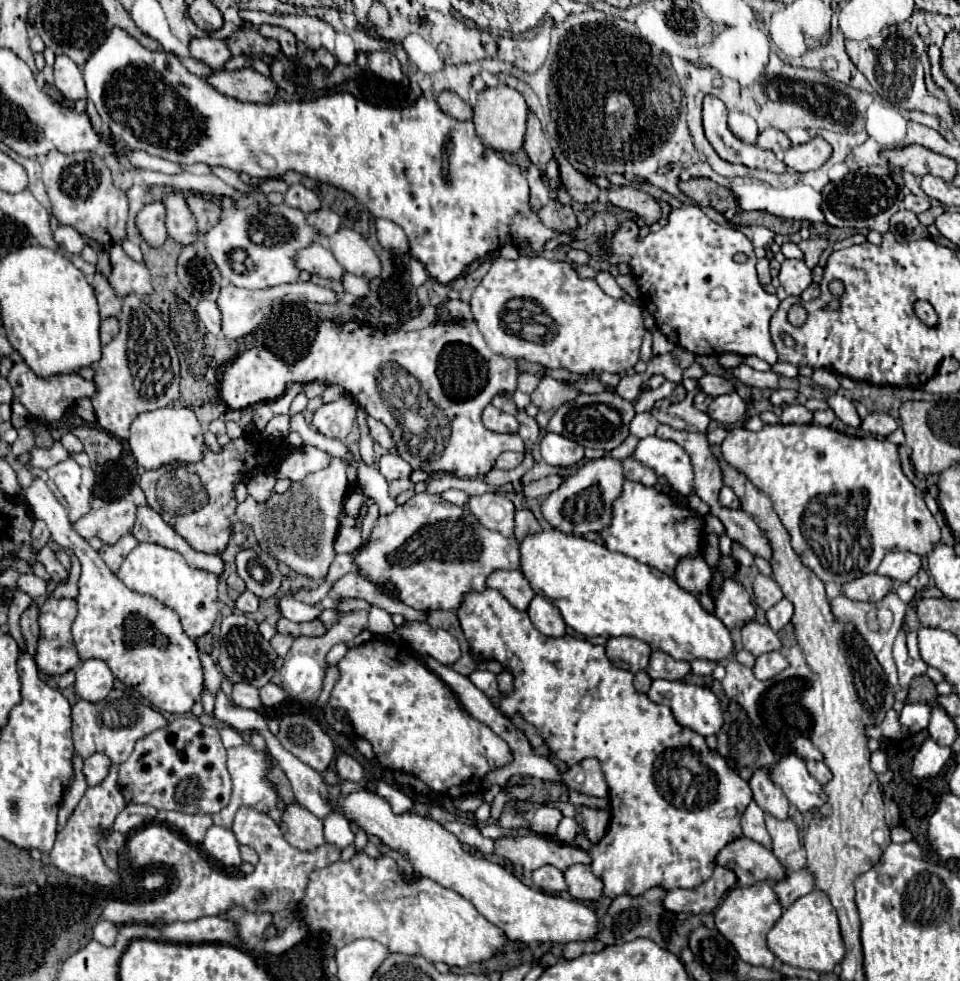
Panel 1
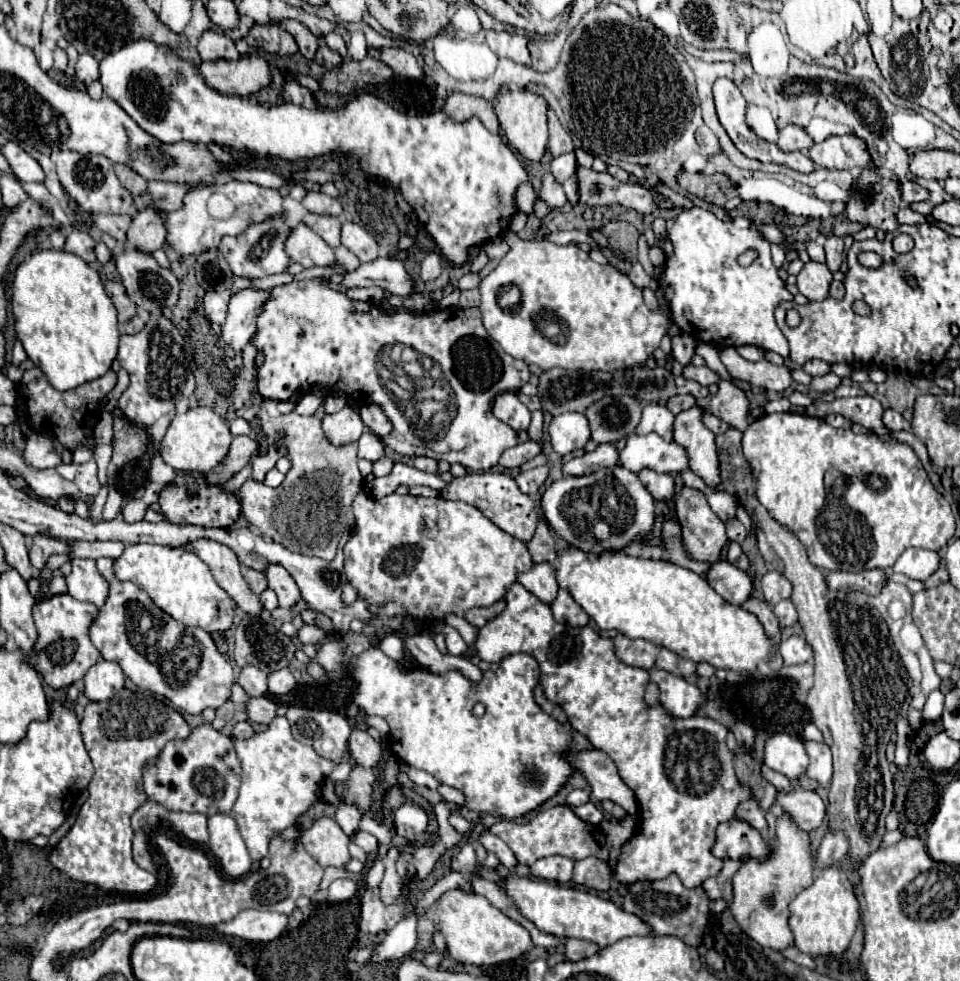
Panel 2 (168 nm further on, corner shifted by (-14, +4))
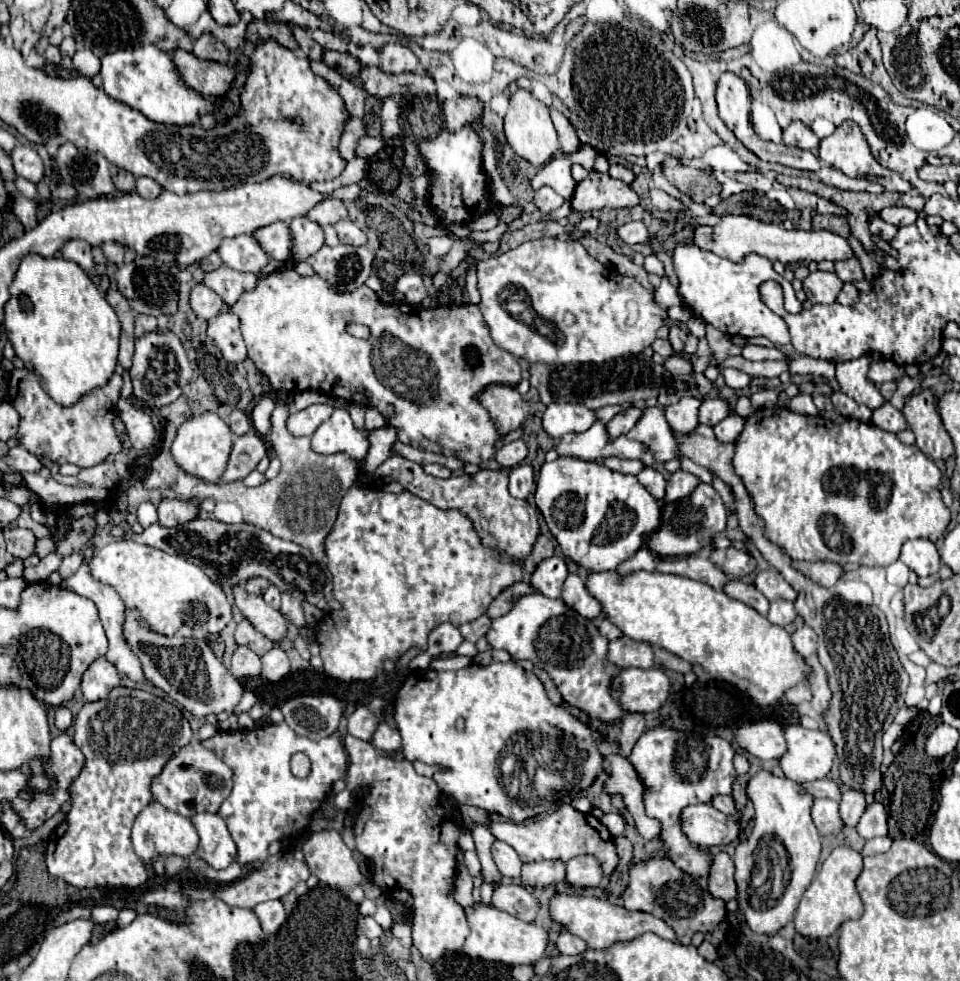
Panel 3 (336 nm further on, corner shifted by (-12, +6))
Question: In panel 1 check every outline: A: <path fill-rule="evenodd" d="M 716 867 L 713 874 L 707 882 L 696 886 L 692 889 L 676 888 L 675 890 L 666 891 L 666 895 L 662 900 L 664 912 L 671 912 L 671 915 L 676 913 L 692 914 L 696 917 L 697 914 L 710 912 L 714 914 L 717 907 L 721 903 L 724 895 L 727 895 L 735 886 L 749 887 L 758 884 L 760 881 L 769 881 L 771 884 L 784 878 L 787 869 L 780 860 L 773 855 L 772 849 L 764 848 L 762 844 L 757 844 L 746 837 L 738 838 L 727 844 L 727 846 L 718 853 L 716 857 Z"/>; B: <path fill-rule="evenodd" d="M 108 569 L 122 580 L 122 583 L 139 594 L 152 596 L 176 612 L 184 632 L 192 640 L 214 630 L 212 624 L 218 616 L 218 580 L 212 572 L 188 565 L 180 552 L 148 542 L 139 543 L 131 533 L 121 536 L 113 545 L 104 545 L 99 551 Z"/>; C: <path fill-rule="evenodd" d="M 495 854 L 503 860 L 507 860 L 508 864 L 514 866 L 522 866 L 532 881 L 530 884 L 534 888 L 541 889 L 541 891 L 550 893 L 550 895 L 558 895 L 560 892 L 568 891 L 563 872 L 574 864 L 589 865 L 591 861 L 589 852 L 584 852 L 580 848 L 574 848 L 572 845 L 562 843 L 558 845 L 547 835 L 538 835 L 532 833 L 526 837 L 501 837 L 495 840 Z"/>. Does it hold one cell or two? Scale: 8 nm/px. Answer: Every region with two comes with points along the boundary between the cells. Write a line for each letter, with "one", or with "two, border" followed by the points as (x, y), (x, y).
A: two, border (717, 865), (727, 867), (735, 875), (738, 885)
B: two, border (138, 542), (123, 558), (115, 574)
C: two, border (562, 873), (554, 865), (545, 864), (529, 874)

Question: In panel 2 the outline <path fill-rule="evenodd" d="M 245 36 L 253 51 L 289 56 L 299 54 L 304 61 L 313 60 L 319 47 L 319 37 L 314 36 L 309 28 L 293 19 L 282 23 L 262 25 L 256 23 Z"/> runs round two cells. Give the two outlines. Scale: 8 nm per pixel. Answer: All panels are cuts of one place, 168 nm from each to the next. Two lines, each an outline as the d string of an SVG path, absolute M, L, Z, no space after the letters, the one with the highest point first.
M293 19L283 20L281 26L288 31L298 45L299 56L304 61L313 60L319 47L319 37L314 36L309 28Z
M271 21L265 25L256 23L249 31L245 40L253 51L261 50L286 57L299 54L294 38L281 26L281 23Z

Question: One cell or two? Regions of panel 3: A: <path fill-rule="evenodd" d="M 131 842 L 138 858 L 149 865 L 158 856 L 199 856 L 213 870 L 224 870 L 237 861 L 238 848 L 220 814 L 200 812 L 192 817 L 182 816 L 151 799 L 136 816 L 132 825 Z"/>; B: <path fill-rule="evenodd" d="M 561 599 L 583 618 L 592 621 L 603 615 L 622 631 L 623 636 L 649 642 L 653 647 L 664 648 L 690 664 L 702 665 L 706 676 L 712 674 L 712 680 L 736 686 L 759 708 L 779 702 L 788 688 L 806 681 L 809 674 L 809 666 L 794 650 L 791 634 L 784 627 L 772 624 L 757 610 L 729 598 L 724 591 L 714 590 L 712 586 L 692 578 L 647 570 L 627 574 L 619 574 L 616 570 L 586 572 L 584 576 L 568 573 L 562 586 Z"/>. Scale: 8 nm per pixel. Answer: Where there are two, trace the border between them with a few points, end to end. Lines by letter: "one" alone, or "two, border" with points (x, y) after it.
A: two, border (191, 817), (191, 822), (198, 836), (196, 854)
B: two, border (584, 576), (584, 585), (587, 591), (599, 603), (601, 614)

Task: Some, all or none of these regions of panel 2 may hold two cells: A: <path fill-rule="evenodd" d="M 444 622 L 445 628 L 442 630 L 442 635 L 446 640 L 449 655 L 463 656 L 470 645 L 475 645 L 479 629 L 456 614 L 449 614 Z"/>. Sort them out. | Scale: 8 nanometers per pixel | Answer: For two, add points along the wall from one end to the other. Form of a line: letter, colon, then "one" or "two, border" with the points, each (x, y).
A: two, border (445, 625), (451, 625), (469, 645)

